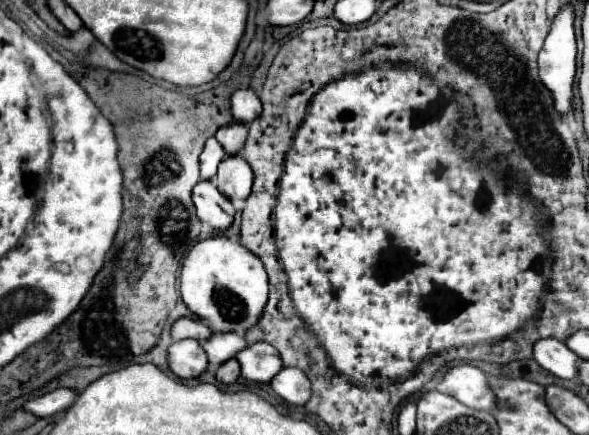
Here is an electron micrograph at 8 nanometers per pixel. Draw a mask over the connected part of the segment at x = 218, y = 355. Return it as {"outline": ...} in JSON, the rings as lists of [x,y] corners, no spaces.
{"outline":[[[228,332],[228,334],[212,334],[212,338],[202,344],[202,348],[208,354],[208,362],[214,368],[218,368],[220,364],[236,358],[236,352],[244,350],[244,346],[248,346],[246,340],[240,334],[234,334],[234,332]]]}

